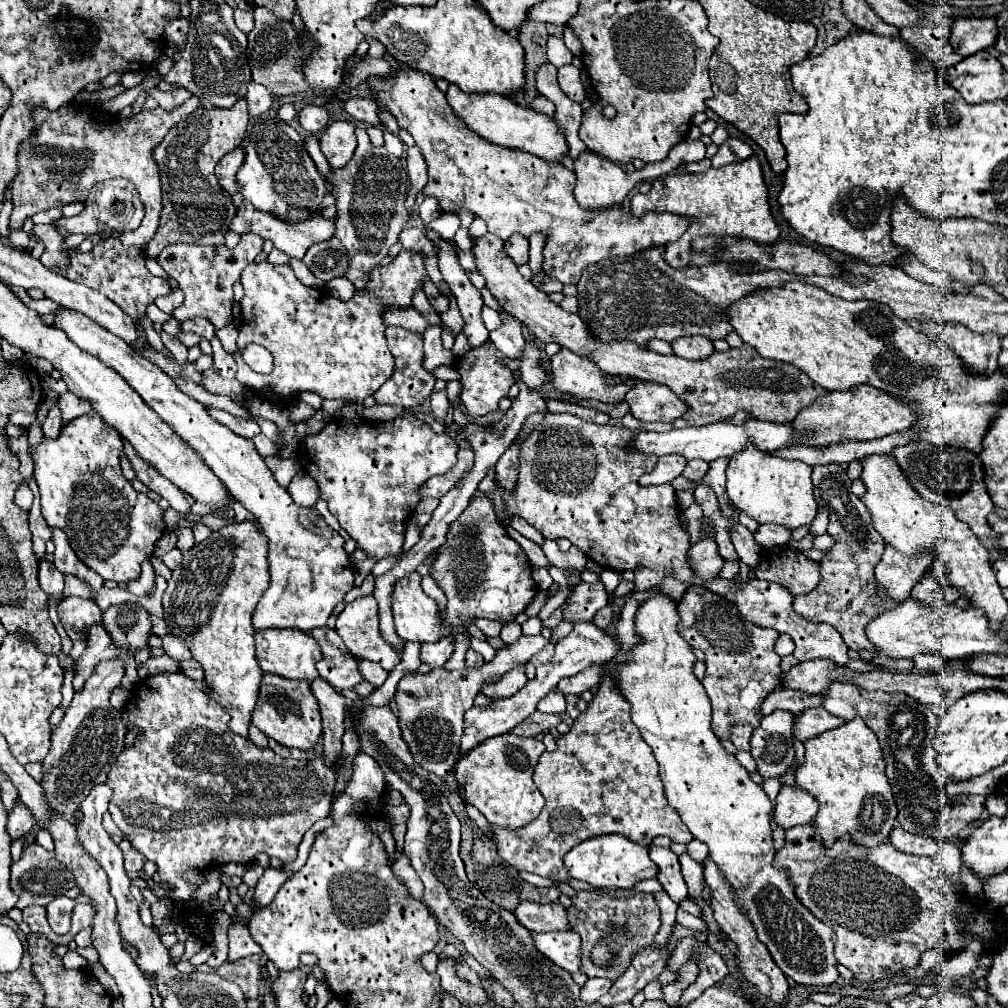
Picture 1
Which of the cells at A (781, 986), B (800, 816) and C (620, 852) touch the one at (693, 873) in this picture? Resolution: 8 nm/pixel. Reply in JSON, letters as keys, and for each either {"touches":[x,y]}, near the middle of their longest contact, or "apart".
{"A":{"touches":[703,874]},"B":"apart","C":"apart"}

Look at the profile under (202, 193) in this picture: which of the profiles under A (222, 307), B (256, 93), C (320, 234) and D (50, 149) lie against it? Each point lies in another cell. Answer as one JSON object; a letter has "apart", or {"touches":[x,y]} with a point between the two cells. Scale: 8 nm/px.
{"A":{"touches":[188,242]},"B":{"touches":[248,109]},"C":{"touches":[232,219]},"D":{"touches":[159,174]}}

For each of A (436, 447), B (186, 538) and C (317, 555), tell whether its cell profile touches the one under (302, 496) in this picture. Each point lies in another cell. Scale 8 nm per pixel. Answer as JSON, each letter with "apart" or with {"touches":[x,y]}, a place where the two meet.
{"A":{"touches":[314,480]},"B":"apart","C":{"touches":[297,502]}}

